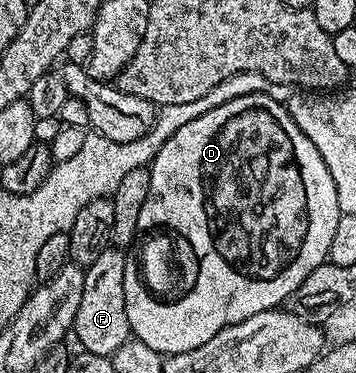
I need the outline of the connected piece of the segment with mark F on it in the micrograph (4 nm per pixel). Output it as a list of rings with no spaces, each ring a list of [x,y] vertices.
[[[108,247],[94,260],[93,264],[86,266],[83,278],[85,287],[81,291],[81,304],[77,306],[77,315],[73,326],[73,337],[79,340],[78,348],[84,353],[105,355],[111,357],[132,336],[129,315],[125,311],[125,267],[128,254],[122,248]]]

